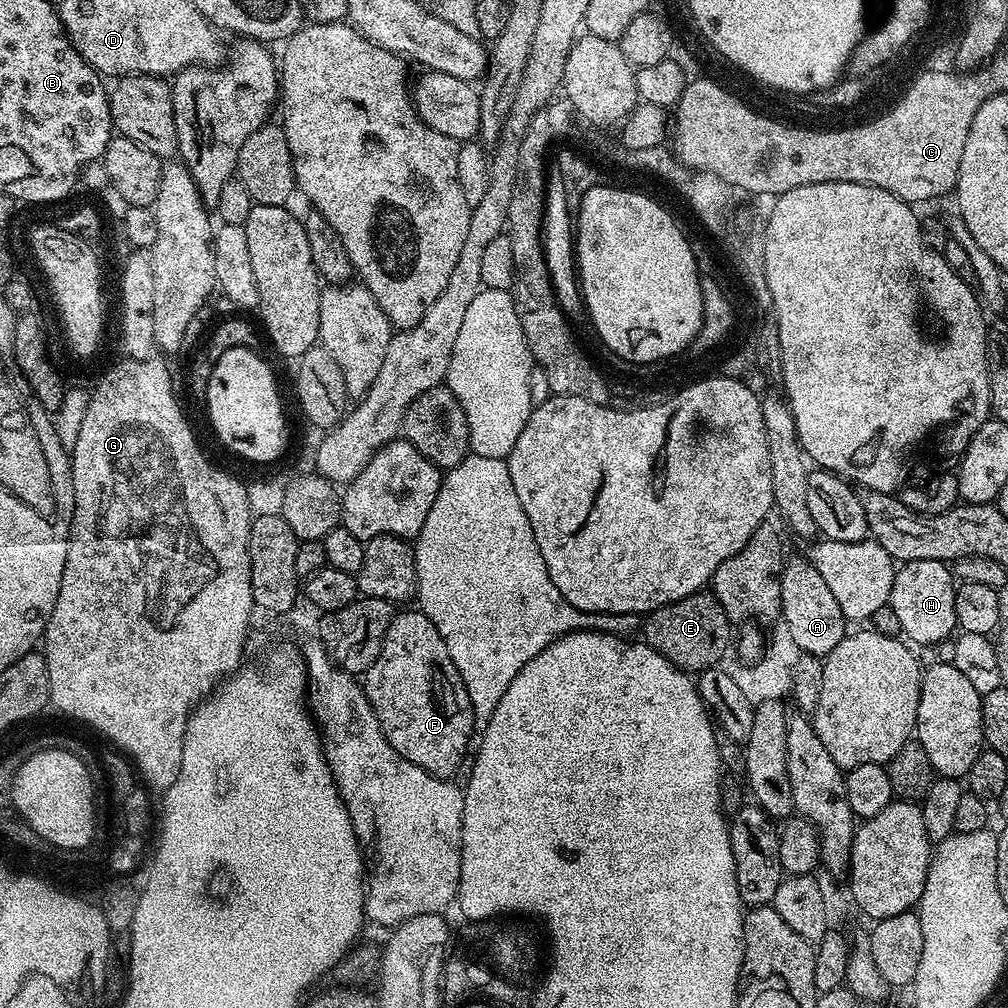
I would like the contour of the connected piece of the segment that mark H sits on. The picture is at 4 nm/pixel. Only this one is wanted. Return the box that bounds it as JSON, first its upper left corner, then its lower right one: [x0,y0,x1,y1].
[888,560,957,646]

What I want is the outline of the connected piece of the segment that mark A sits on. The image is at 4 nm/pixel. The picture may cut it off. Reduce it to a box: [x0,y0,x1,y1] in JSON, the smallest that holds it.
[780,555,846,657]

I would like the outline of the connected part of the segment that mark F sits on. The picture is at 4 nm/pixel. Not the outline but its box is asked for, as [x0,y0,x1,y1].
[362,611,474,777]

